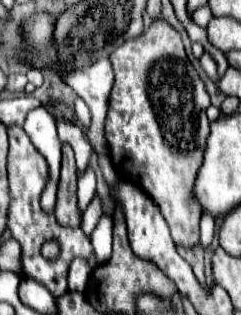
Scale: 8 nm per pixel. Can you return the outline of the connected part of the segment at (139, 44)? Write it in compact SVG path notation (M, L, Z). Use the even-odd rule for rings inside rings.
M160 19L152 21L152 25L142 35L114 49L110 53L110 63L116 75L116 83L108 101L104 135L114 169L120 179L138 185L144 193L148 193L148 197L154 199L170 227L174 243L192 249L200 241L198 223L202 217L202 207L194 201L194 181L204 159L210 125L206 117L206 109L210 107L206 87L192 63L188 63L180 35L166 21Z

